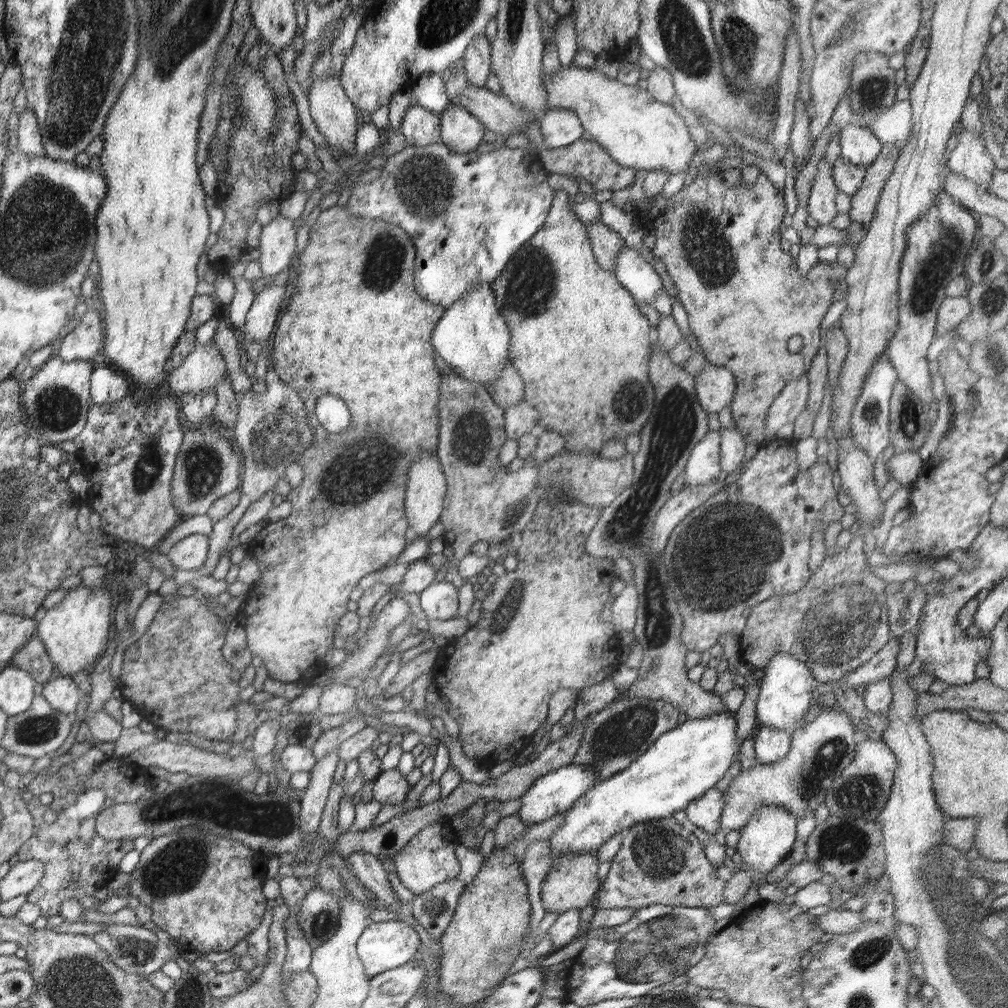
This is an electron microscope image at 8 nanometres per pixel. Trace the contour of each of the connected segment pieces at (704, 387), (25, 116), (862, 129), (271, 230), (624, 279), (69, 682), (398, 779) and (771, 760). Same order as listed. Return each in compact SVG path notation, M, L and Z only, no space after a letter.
M707 364L695 375L696 396L708 414L718 414L730 406L736 387L732 371L723 366Z
M26 106L19 115L17 133L19 141L17 148L23 151L27 158L37 158L45 154L41 130L36 115L29 106Z
M848 123L840 135L841 158L850 164L870 168L882 151L882 143L867 126Z
M278 213L260 234L260 244L256 247L260 256L258 262L266 278L278 276L294 260L297 250L297 231L294 221Z
M625 246L617 256L616 268L612 270L616 279L637 302L653 304L663 289L663 280L654 267L642 257L637 249Z
M58 675L52 682L44 684L41 691L41 695L56 710L69 715L76 712L76 706L83 694L70 675Z
M398 769L382 771L373 782L372 798L382 805L400 804L406 801L409 784Z
M757 725L754 731L754 750L758 763L772 765L784 761L791 749L791 732Z

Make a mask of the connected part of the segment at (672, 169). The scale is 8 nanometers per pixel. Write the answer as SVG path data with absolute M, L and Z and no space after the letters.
M574 65L562 66L554 76L544 75L544 89L547 92L547 109L565 108L574 111L581 120L586 132L592 135L593 142L602 146L620 166L639 170L661 170L673 175L688 170L698 148L691 140L688 127L672 104L658 102L652 94L638 88L626 86L614 78L608 78L594 68L583 69Z

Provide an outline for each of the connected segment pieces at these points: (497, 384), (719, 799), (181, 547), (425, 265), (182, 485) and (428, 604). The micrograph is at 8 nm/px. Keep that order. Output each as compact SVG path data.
M510 361L500 376L489 382L488 390L493 401L500 408L516 406L525 398L525 384Z
M716 787L707 790L702 796L688 803L684 809L687 814L687 826L702 828L711 835L719 831L721 814L725 802L723 793Z
M192 534L180 540L168 553L168 559L176 569L197 570L204 566L210 552L210 538Z
M437 143L426 147L406 146L404 150L389 156L383 164L382 174L378 179L368 184L358 183L352 194L348 198L347 207L354 216L363 219L380 219L384 222L397 224L411 238L416 249L415 256L415 273L414 285L415 291L428 302L443 306L447 309L455 302L458 302L464 295L476 285L484 285L484 283L492 283L504 268L510 262L514 253L527 241L530 240L540 230L540 227L546 220L552 199L554 198L556 189L550 187L548 176L550 173L542 166L538 153L531 150L520 150L514 148L511 150L506 146L498 148L498 150L488 151L486 153L477 153L472 151L468 154L456 154L448 149L443 143Z
M216 422L192 429L184 434L184 442L175 462L174 480L171 482L175 506L180 508L186 518L208 514L220 498L235 493L242 481L243 458L234 450L232 442L220 434Z
M434 581L420 593L420 606L429 619L451 620L458 612L458 590L447 581Z

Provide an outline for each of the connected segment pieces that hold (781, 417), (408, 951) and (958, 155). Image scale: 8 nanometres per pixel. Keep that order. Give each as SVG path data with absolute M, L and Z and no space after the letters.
M807 374L791 380L783 388L783 391L769 406L763 443L772 439L778 439L776 432L782 426L786 426L788 422L794 422L796 417L807 408L809 392L810 387Z
M394 919L371 922L363 930L357 945L359 958L363 960L367 975L370 978L410 963L413 956L419 951L419 948L421 948L421 942L416 930L408 923Z
M964 126L958 134L956 148L950 152L947 166L986 190L995 169L994 160L985 148L985 140L978 132Z

